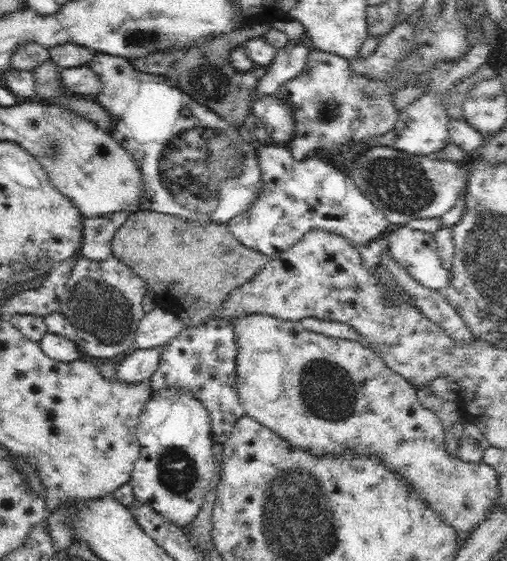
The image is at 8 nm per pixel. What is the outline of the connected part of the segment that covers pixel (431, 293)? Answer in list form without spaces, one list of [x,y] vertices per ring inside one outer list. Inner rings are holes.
[[[388,251],[381,253],[379,263],[383,264],[389,274],[397,280],[397,285],[401,285],[403,289],[407,290],[412,303],[421,310],[421,313],[431,321],[438,323],[449,337],[461,345],[475,341],[476,337],[473,332],[467,327],[458,311],[455,311],[454,306],[448,302],[443,291],[425,287],[415,281],[398,265]]]

